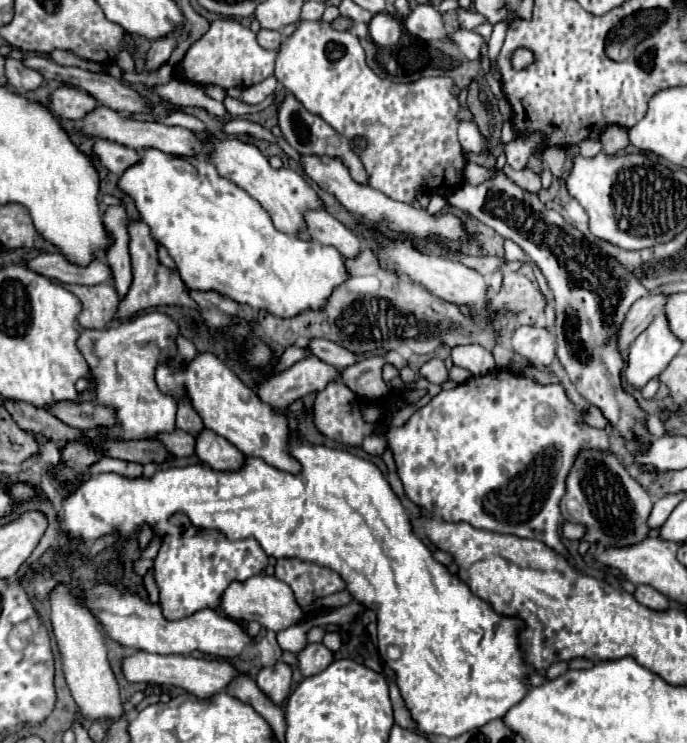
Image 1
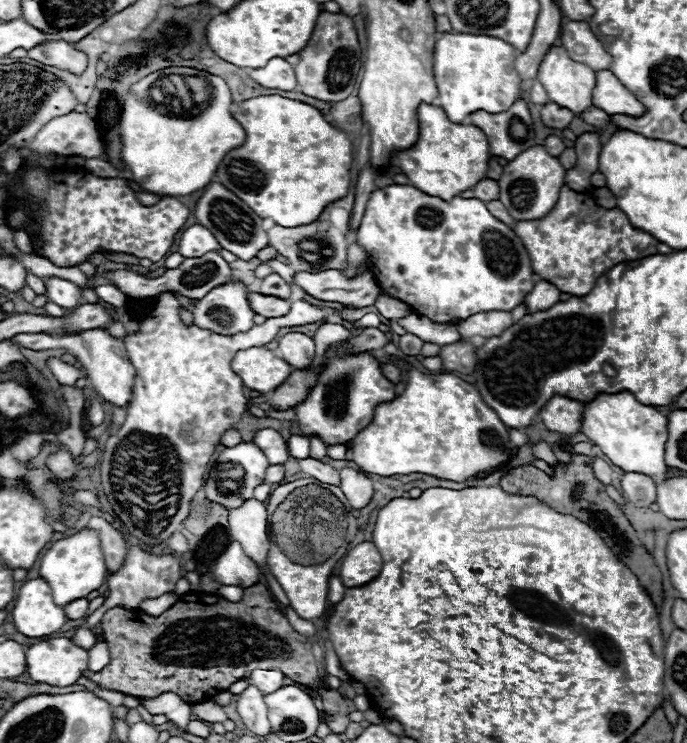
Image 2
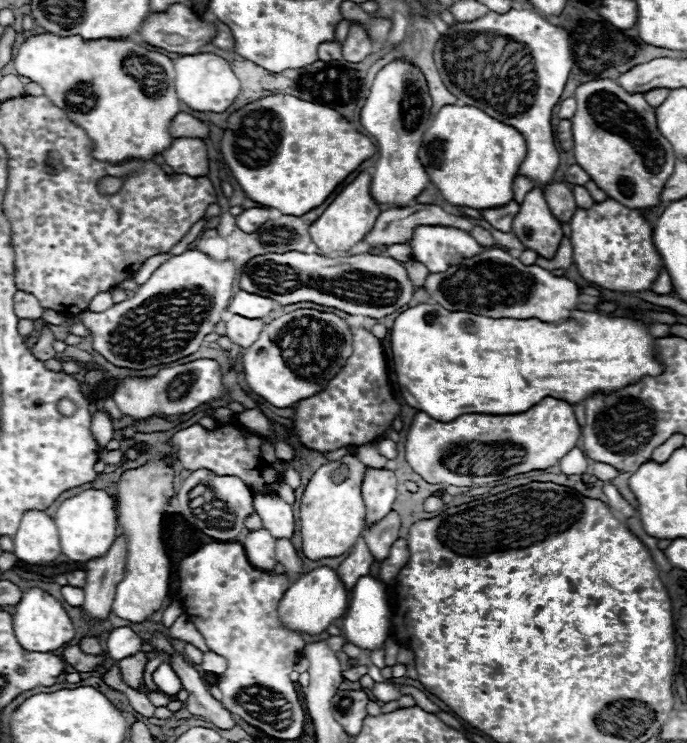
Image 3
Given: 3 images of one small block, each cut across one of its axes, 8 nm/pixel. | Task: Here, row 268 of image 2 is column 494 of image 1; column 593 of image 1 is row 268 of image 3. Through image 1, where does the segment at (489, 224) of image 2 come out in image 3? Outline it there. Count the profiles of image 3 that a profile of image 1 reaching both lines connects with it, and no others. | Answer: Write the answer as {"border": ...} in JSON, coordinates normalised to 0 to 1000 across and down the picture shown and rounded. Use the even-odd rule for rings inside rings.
{"border":[[[608,304],[603,307],[600,323],[594,323],[591,328],[600,334],[603,350],[614,353],[626,366],[652,363],[658,355],[667,355],[672,347],[687,347],[705,336],[681,312],[667,310],[661,304]]]}

